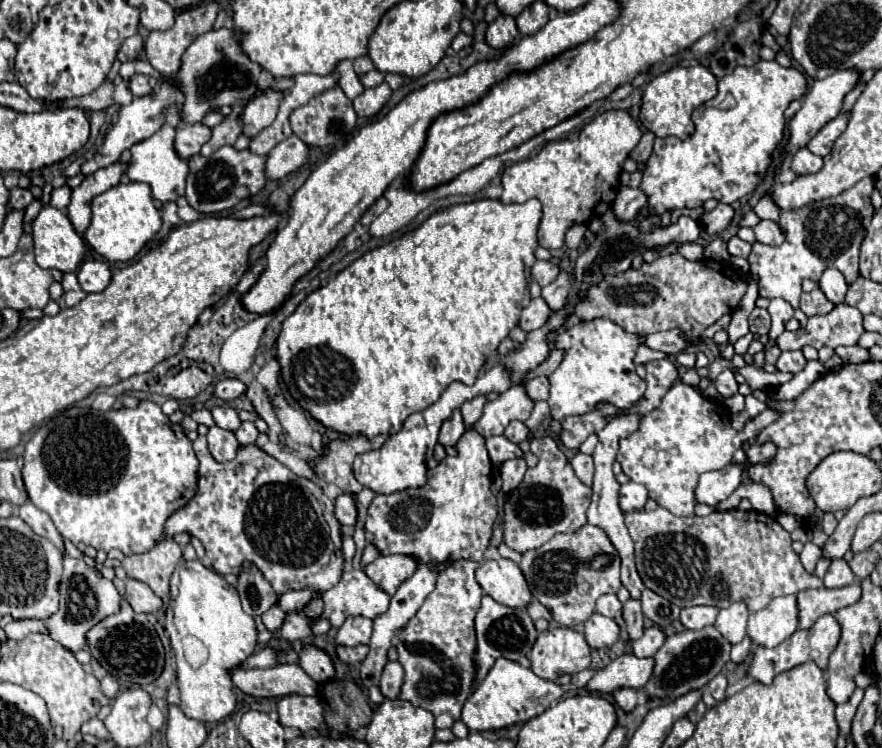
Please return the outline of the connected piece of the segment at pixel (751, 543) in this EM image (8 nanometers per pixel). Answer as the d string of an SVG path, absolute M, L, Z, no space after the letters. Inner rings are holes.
M648 499L642 509L626 513L626 527L636 545L636 567L644 585L678 607L716 605L722 609L732 601L744 601L750 613L756 613L774 597L818 587L818 579L804 571L798 553L792 549L790 533L786 533L774 517L754 509L714 511L706 517L674 517L668 509Z

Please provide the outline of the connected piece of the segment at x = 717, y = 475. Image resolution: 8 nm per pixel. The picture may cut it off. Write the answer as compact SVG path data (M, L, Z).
M746 459L742 463L732 461L728 467L720 471L706 471L704 475L700 475L696 487L696 501L712 507L724 501L748 479L748 467L752 467L752 463Z

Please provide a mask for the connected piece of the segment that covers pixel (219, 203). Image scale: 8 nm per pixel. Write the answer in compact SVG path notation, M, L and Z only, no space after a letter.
M220 147L212 157L194 155L190 159L190 177L186 185L186 199L190 207L194 207L198 213L220 213L226 209L232 209L238 201L242 201L242 195L256 195L264 183L264 161L266 157L254 155L248 149L236 151L234 147Z

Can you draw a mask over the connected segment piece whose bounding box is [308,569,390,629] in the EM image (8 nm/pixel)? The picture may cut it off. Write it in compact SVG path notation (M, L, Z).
M362 569L344 571L338 585L320 593L320 599L324 601L324 611L318 617L308 617L308 623L314 625L326 619L334 629L340 629L350 615L374 619L384 613L390 603L390 595L376 587Z

